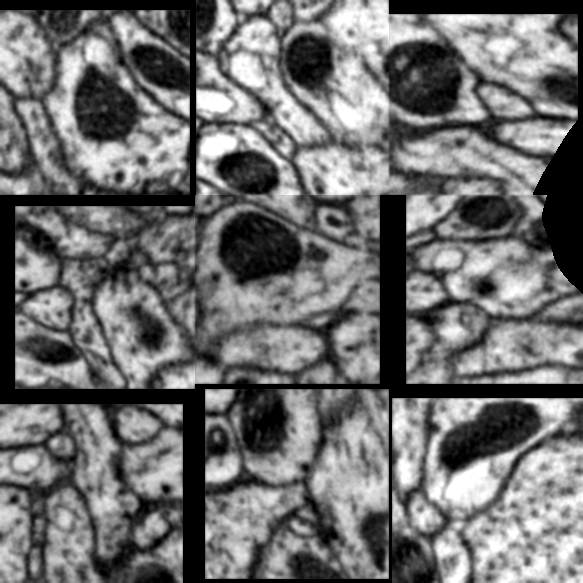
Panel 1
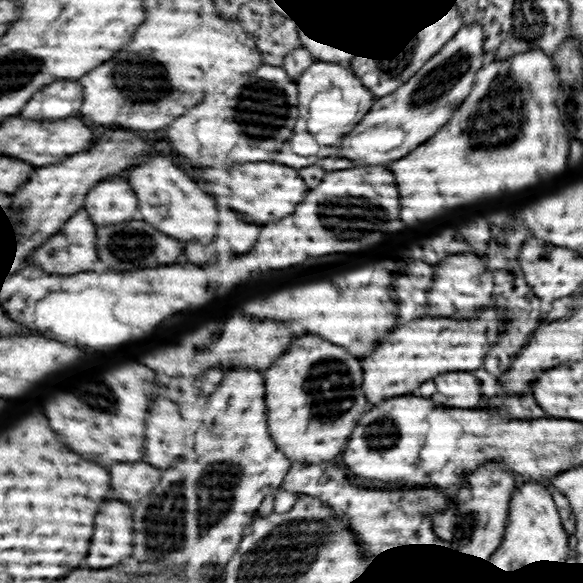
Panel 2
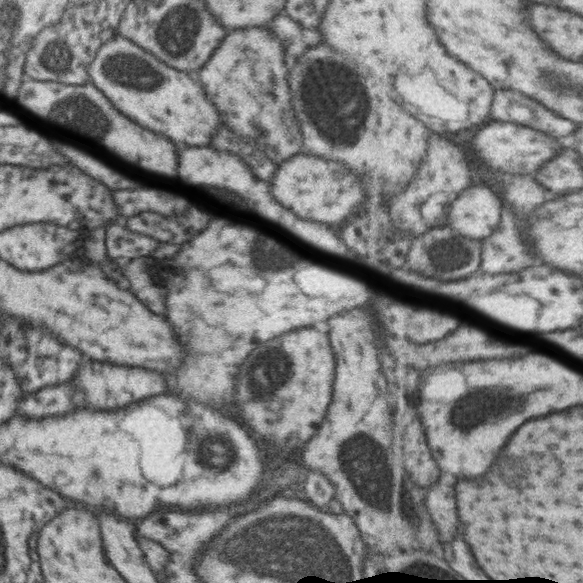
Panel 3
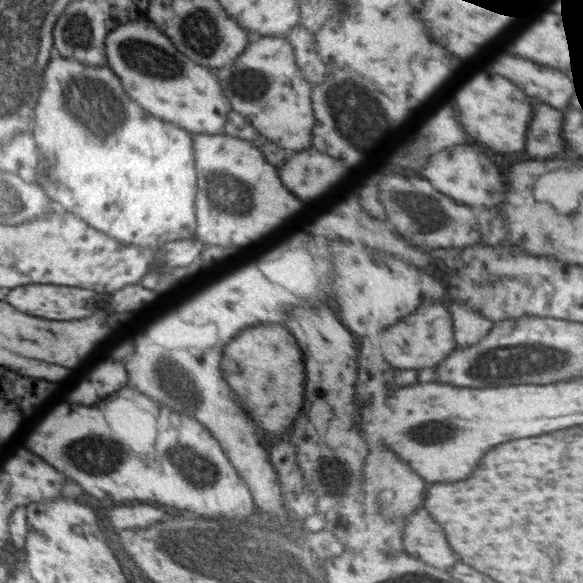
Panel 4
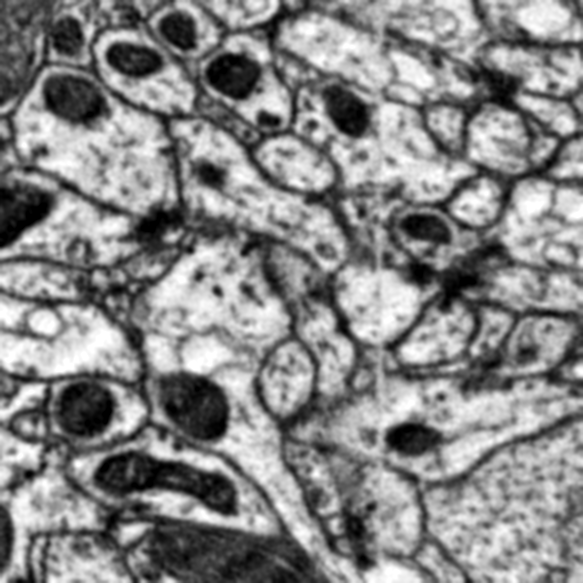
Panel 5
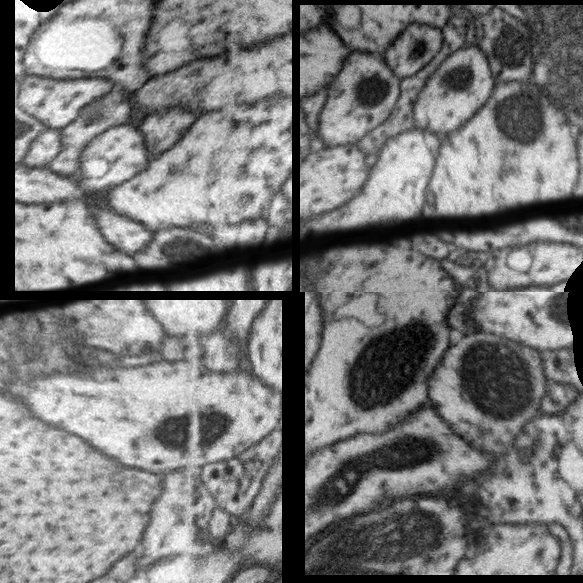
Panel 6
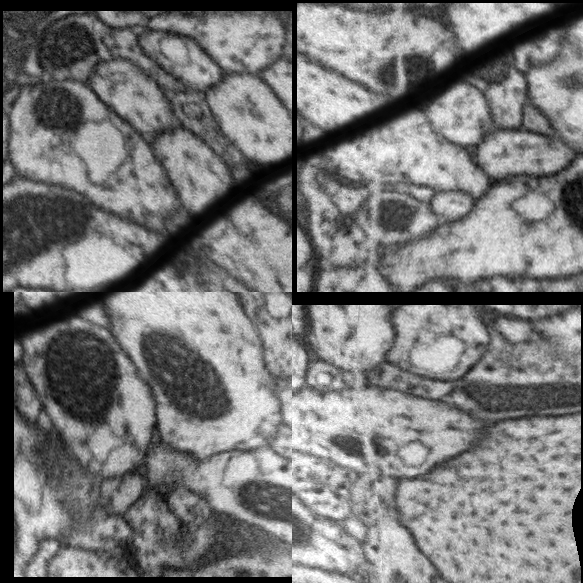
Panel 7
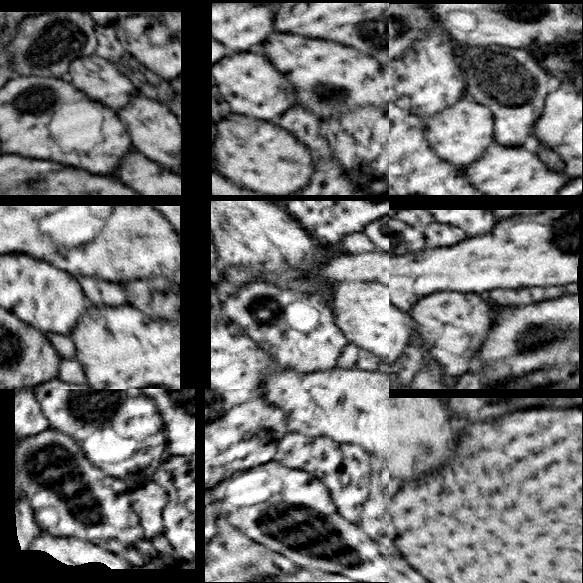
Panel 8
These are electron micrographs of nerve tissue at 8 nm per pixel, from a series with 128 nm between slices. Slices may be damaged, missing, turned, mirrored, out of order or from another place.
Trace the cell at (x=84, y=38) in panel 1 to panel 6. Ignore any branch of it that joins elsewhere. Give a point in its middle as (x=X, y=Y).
(x=521, y=148)

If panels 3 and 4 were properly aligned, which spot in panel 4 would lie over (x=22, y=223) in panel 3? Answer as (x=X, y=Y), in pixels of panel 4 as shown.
(x=38, y=282)

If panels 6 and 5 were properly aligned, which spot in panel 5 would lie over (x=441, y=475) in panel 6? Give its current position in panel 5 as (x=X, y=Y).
(x=142, y=495)

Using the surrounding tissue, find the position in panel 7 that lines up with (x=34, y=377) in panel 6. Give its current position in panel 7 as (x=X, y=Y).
(x=512, y=405)

